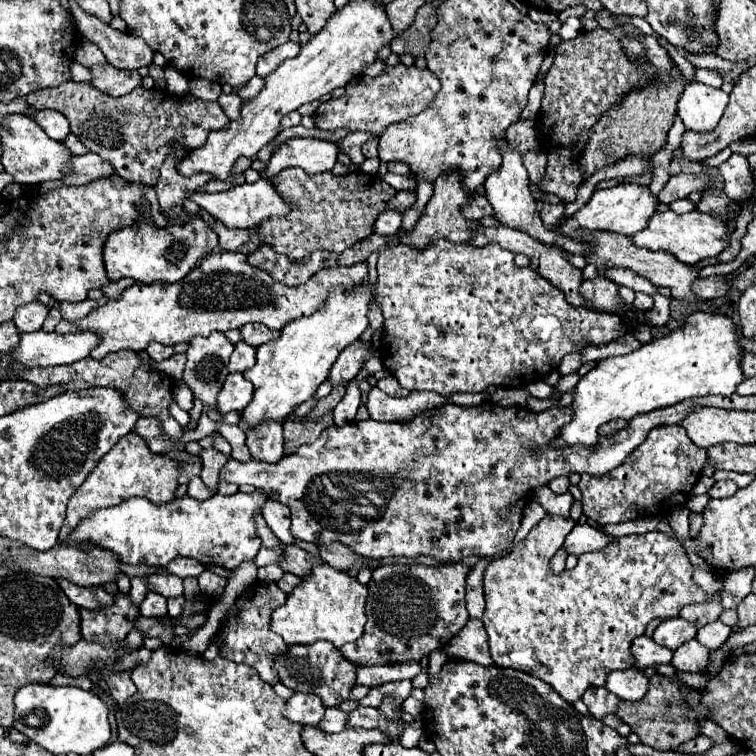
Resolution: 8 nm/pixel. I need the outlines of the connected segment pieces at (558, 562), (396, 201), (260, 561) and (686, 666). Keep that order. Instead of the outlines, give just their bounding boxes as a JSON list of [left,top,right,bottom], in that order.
[[551,548,568,574],[389,192,415,212],[253,514,283,566],[671,638,709,672]]

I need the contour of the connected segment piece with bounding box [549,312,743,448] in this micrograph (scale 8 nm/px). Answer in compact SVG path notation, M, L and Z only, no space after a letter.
M693 312L681 330L669 336L643 344L627 356L605 358L591 368L573 390L571 412L573 418L549 442L549 448L563 446L595 446L599 442L599 426L611 420L631 420L657 408L679 404L685 398L721 394L731 396L743 382L739 356L743 354L737 344L739 328L723 314Z

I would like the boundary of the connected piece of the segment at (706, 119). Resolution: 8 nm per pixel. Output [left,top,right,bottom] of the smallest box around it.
[677,82,729,132]

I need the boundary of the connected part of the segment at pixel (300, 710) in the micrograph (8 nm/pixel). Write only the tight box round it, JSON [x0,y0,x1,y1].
[285,694,325,726]

